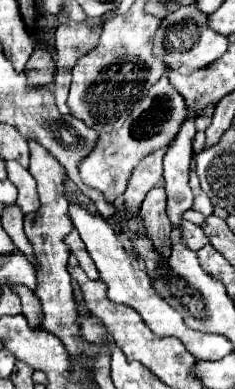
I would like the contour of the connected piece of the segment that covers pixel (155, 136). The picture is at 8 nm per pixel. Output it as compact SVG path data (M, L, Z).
M163 73L163 77L149 89L147 97L131 111L131 115L127 117L127 121L123 123L123 127L119 131L113 133L101 133L97 147L93 149L93 153L79 165L79 173L81 179L89 185L99 189L107 201L117 201L129 179L133 169L139 165L139 161L143 157L147 157L149 153L157 151L159 147L165 147L167 143L173 141L173 137L177 135L181 123L187 119L189 111L185 105L185 99L171 87L167 73Z

